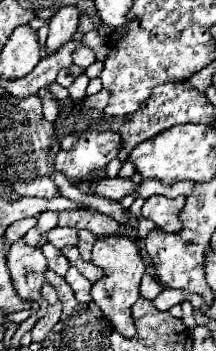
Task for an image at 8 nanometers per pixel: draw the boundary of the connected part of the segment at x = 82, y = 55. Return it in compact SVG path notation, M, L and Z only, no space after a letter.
M78 47L72 57L74 57L74 65L78 65L82 69L86 69L88 65L92 65L92 61L96 61L94 51L90 47Z

